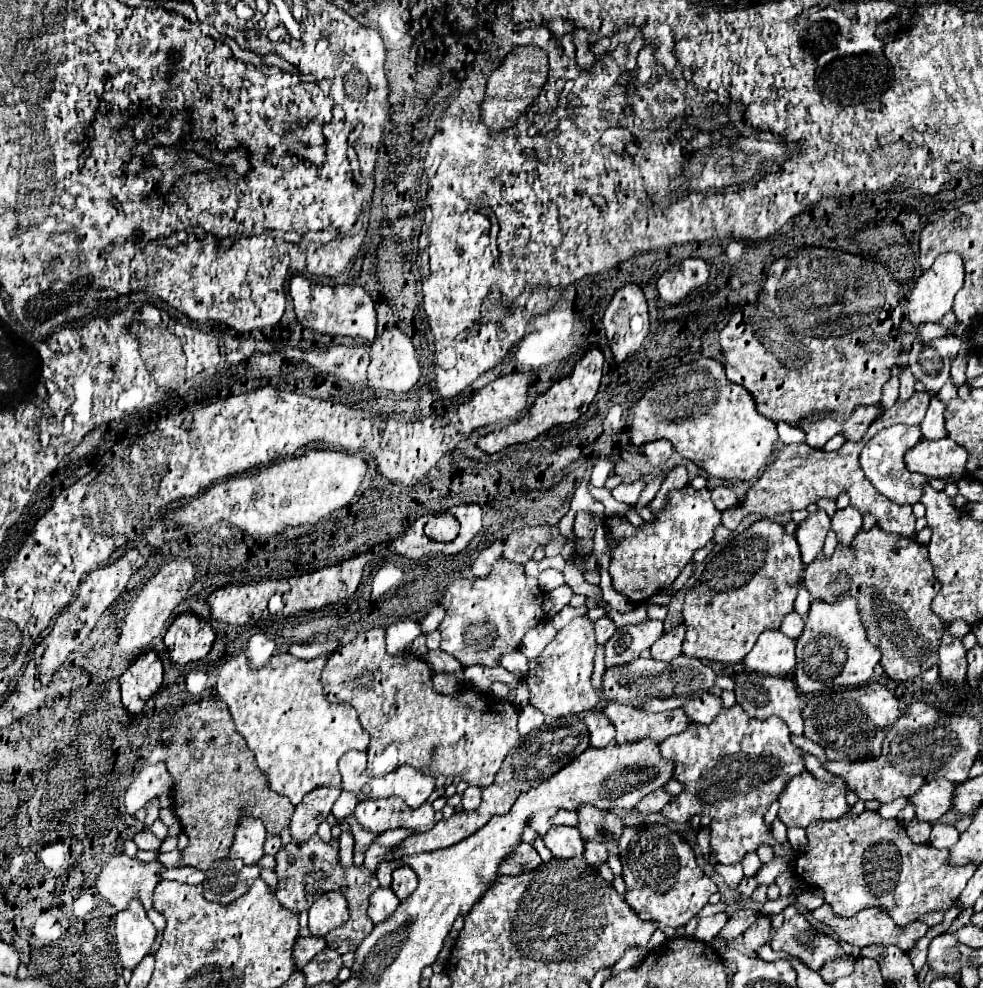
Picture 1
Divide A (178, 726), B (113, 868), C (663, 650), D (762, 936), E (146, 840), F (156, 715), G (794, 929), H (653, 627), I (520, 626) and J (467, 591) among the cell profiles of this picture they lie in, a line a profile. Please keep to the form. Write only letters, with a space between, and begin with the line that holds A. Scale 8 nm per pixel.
A F
B
C
D
E
G
H
I J

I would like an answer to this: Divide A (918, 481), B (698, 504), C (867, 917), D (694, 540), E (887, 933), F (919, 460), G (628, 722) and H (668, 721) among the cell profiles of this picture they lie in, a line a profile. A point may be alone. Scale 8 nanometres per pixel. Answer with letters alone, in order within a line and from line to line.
A
B D
C E
F
G H

